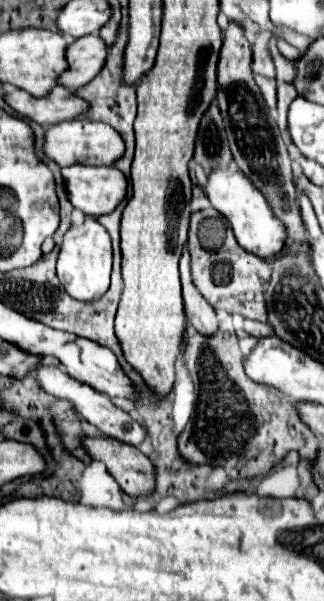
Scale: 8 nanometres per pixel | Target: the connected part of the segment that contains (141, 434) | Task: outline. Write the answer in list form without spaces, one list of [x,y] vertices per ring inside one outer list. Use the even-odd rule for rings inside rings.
[[[45,364],[45,366],[35,368],[35,372],[37,372],[37,380],[39,380],[39,384],[43,386],[45,392],[49,392],[49,394],[55,396],[55,398],[69,400],[69,402],[73,404],[73,408],[77,410],[77,414],[79,414],[83,420],[95,424],[99,430],[103,430],[103,432],[109,434],[111,438],[121,440],[121,442],[131,444],[131,446],[139,446],[139,444],[145,440],[145,436],[147,436],[145,426],[143,426],[141,422],[137,422],[129,412],[125,412],[123,408],[115,406],[105,394],[97,392],[95,388],[89,388],[89,384],[83,384],[83,382],[79,382],[79,380],[75,380],[75,378],[69,378],[69,376],[63,372],[63,368],[59,368],[59,366],[49,366],[49,364]]]

